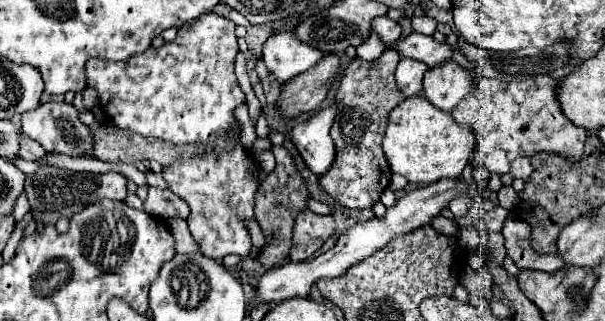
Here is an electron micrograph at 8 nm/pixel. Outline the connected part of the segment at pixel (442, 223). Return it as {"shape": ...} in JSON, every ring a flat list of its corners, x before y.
{"shape":[[437,215,435,219,431,219,431,227,435,227,435,231,443,233,443,235,455,235,459,231,459,227,455,225,455,221,449,221,441,215]]}

